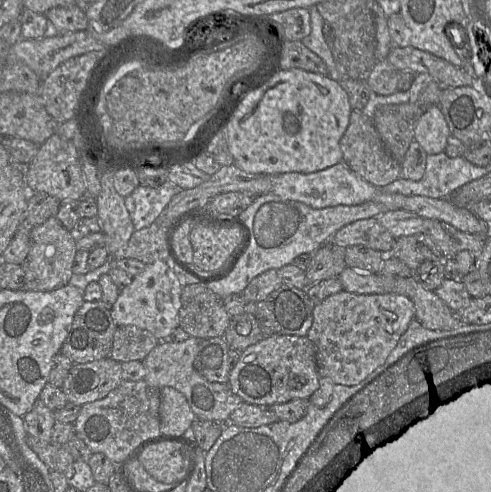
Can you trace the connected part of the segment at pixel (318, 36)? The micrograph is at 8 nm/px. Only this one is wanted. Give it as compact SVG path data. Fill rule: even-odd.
M316 6L310 7L309 11L311 17L311 32L301 42L324 61L328 68L328 76L340 81L340 74L337 70L331 48L325 41L323 35L324 19L319 14Z

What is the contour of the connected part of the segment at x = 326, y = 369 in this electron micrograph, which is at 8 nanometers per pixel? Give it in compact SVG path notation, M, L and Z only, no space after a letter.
M341 291L317 303L307 337L316 348L319 377L356 385L385 362L415 318L413 302L404 295L356 294Z

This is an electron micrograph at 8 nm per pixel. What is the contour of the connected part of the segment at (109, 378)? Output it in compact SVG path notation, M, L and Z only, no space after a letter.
M107 357L74 364L61 389L69 403L82 406L103 399L122 382L121 363Z

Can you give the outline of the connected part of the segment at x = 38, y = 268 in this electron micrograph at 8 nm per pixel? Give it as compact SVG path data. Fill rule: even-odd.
M50 217L43 224L34 227L30 234L30 249L21 264L25 277L22 290L24 291L52 291L69 285L72 266L76 256L76 239L74 232L67 230L55 217Z

